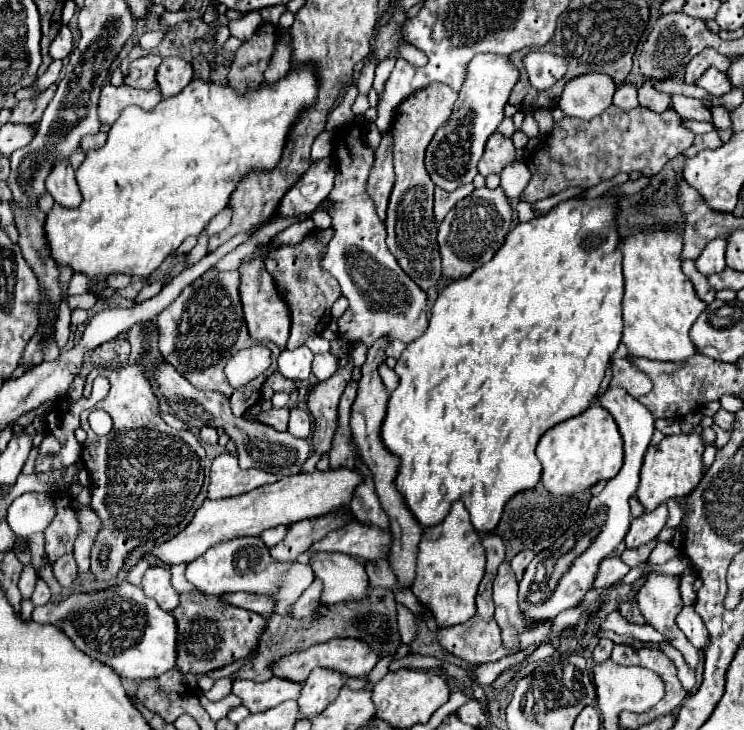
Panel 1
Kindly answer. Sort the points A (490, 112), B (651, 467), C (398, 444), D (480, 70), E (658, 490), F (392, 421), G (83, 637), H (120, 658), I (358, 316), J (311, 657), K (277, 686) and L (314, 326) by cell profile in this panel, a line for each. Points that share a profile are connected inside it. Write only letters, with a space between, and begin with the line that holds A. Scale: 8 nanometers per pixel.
A D
B E
C F
G H
I
J
K
L

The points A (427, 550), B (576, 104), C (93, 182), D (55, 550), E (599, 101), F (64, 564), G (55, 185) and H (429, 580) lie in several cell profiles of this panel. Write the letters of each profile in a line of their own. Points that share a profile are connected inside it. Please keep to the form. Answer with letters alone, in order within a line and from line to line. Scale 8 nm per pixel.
A H
B E
C
D
F
G

